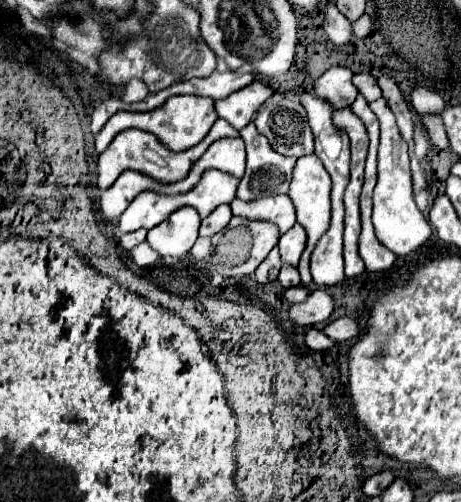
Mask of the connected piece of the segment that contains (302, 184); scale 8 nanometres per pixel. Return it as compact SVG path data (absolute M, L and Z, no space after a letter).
M315 154L311 156L303 156L297 160L295 168L293 168L293 180L291 180L291 186L289 186L289 198L293 200L295 204L295 210L297 210L297 222L305 228L307 232L307 246L301 254L301 260L299 260L299 274L301 274L301 284L307 286L311 282L311 272L309 272L309 256L317 244L317 240L327 232L329 228L329 216L331 216L331 202L329 202L329 192L331 192L331 180L329 180L329 174L325 172L321 160L317 160Z

